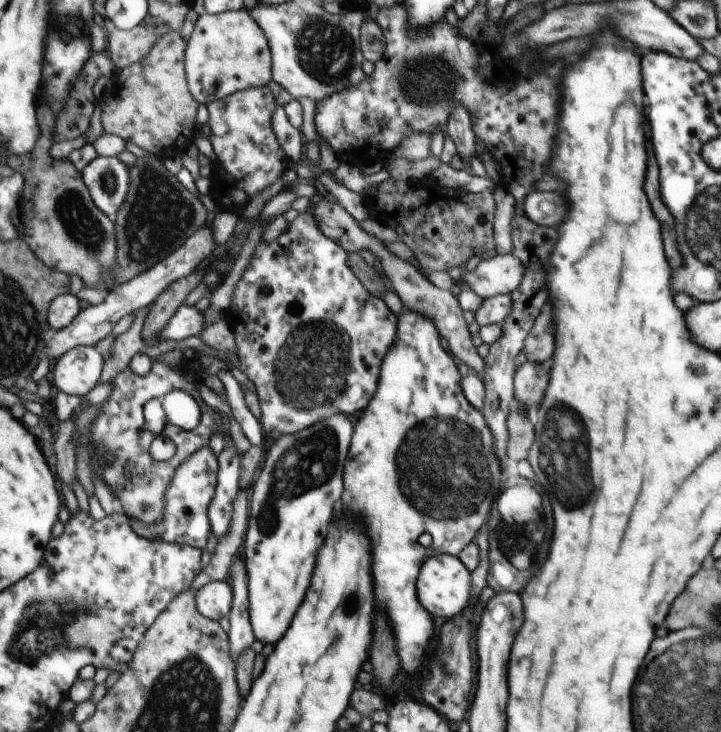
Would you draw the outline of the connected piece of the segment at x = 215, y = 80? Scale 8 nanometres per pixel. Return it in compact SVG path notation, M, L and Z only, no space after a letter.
M246 8L200 15L186 43L184 64L188 88L199 104L222 100L236 91L267 86L273 79L268 39Z

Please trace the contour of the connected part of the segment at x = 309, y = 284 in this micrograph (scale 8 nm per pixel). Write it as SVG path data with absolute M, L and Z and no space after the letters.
M311 210L300 213L296 219L288 224L279 239L273 242L261 240L254 249L248 266L244 269L240 280L236 283L233 292L232 302L222 311L225 321L229 324L235 343L237 346L239 369L252 380L256 394L259 398L261 408L261 427L270 440L278 440L280 436L294 434L298 430L304 430L324 418L330 418L334 414L348 414L352 416L354 412L360 412L368 406L368 402L374 398L378 378L380 378L380 368L388 349L397 337L397 316L388 309L386 303L380 297L374 296L352 272L347 263L347 252L332 239L329 239L316 224Z

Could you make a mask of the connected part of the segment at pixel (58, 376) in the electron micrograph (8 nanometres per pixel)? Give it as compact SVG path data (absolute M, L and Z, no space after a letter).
M88 345L66 351L54 366L54 386L69 395L88 394L102 372L102 356Z

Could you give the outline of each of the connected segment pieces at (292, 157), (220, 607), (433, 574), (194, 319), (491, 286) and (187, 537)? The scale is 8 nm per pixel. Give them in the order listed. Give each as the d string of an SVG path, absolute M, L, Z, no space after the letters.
M278 105L274 109L271 118L271 127L282 150L289 158L291 165L298 164L298 162L304 160L302 155L304 137L300 130L292 126L283 106Z
M229 580L212 581L197 590L195 596L200 614L218 621L226 616L233 603L233 590Z
M442 553L428 558L420 569L417 580L418 600L436 618L458 617L471 600L471 572L457 556Z
M185 304L180 306L179 312L174 313L166 328L163 328L159 340L184 340L189 336L199 336L204 324L203 312L194 305L189 307Z
M512 253L482 259L474 272L462 272L460 287L474 291L483 299L505 295L516 290L522 282L525 264Z
M209 445L193 452L178 468L168 490L166 490L166 510L164 510L163 520L155 522L154 525L147 525L137 518L129 518L136 534L147 539L156 539L160 542L176 543L177 545L190 545L203 550L212 537L208 507L214 498L218 471L217 456Z

